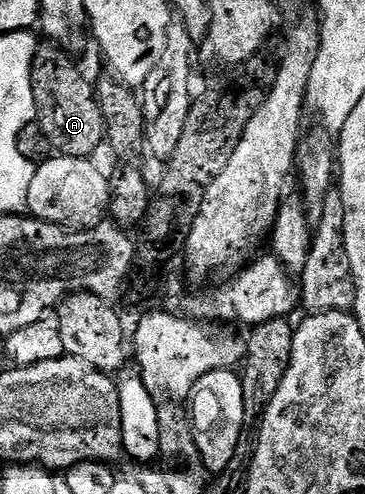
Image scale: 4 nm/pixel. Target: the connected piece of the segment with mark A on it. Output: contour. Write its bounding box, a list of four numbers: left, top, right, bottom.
[34,43,108,159]

